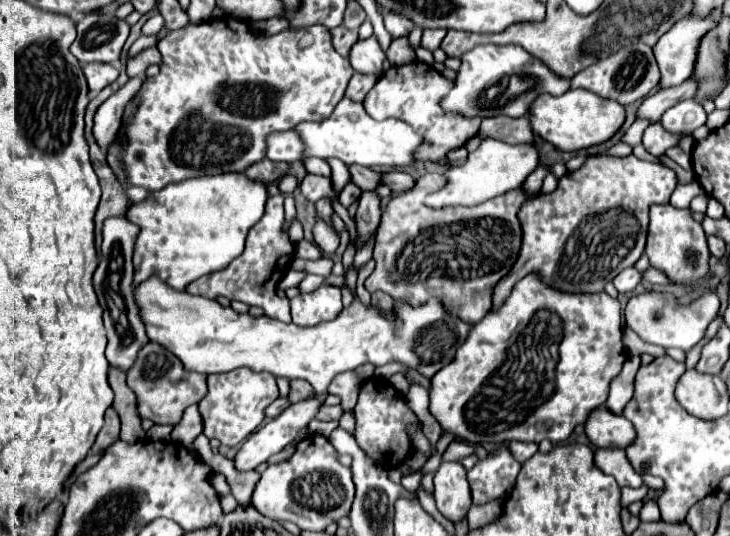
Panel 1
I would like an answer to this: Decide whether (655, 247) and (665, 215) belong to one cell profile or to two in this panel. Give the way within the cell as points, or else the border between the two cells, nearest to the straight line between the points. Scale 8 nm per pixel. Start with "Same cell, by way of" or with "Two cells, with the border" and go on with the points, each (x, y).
Same cell, by way of (667, 235)

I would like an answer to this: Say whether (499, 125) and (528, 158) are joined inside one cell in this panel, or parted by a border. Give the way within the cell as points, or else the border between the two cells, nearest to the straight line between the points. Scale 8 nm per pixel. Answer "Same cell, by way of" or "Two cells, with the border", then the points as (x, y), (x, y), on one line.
Two cells, with the border (469, 153), (475, 152), (480, 147), (480, 144), (488, 138), (515, 145), (534, 144)

